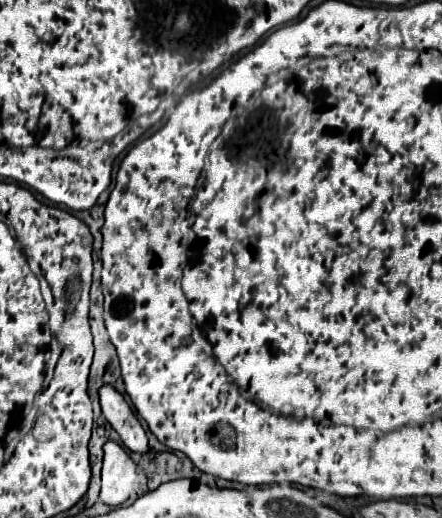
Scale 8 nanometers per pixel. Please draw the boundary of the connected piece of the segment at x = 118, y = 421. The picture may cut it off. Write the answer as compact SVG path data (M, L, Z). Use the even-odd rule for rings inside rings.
M101 387L99 397L103 415L111 423L111 427L119 433L121 443L131 451L145 453L149 449L147 435L137 415L133 413L131 403L119 391L113 391L113 387Z

